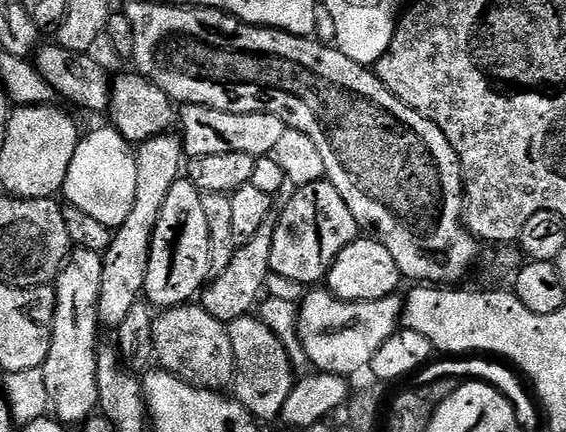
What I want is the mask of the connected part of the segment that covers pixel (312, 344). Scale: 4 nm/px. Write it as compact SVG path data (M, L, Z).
M313 288L299 302L297 311L298 338L309 357L310 367L323 374L354 376L361 369L372 367L375 352L403 322L403 302L394 296L370 302L339 300L327 288Z

